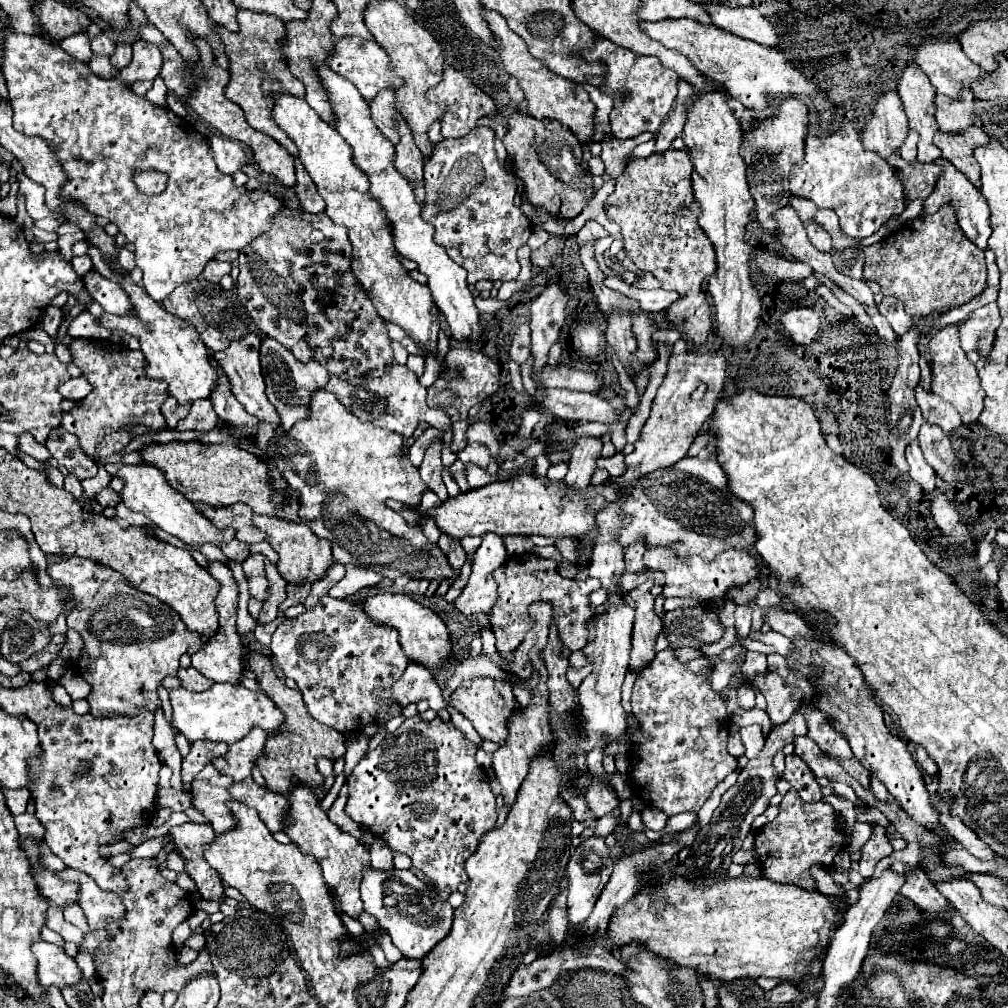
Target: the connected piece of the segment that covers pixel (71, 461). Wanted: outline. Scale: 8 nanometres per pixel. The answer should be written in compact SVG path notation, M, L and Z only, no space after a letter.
M60 425L50 431L44 445L48 447L50 455L54 459L58 459L58 463L62 463L62 467L66 467L68 473L78 477L80 481L92 479L98 473L94 459L90 459L86 453L82 453L78 437L68 433Z

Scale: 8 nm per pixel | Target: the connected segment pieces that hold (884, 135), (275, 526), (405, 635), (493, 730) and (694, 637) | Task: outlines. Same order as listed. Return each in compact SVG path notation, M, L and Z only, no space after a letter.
M886 91L876 99L870 119L862 129L862 145L864 149L878 151L878 155L886 159L890 153L900 149L906 131L908 119L898 93Z
M254 517L252 521L254 521L254 527L258 527L260 531L266 533L266 541L278 553L276 569L286 581L298 583L302 577L306 577L308 581L316 581L334 563L332 551L330 551L330 541L316 537L310 531L310 527L294 525L294 523L288 523L288 521L280 521L278 517Z
M378 593L378 595L364 597L360 605L362 605L364 613L368 613L370 621L384 625L384 627L392 627L400 633L400 645L410 661L416 661L416 663L422 663L428 667L440 667L450 657L450 637L448 637L448 629L446 629L444 621L440 619L438 613L434 613L432 609L414 601L410 595Z
M476 677L472 679L470 687L458 687L450 695L450 705L460 711L466 719L472 721L474 729L482 739L502 743L506 739L506 717L510 717L510 709L514 709L516 699L512 695L512 687L508 681L496 681L490 677Z
M682 607L682 609L668 611L664 615L664 635L668 637L672 647L684 647L692 643L714 643L722 637L722 633L724 627L718 623L716 613L712 613L706 607Z

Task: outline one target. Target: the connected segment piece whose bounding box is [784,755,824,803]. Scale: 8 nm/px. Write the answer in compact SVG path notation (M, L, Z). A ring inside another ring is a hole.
M788 755L786 757L786 771L784 771L784 779L792 785L794 791L800 793L800 797L804 801L822 801L822 787L816 781L816 775L808 769L808 765L796 757L796 755Z

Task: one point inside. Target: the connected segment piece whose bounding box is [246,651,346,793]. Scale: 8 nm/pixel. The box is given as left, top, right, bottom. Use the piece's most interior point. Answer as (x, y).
(291, 751)

